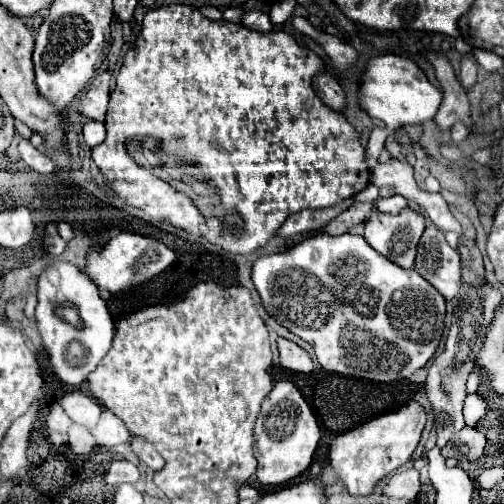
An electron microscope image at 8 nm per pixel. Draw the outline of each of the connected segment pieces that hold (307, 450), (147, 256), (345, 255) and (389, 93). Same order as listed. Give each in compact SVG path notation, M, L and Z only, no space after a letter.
M277 381L273 391L263 399L261 413L257 417L253 433L255 459L259 463L257 479L263 485L281 485L301 475L311 465L321 439L321 429L311 407L291 381Z
M119 233L103 243L101 251L91 249L87 255L87 273L99 285L105 287L109 293L119 293L123 289L131 289L161 271L165 271L175 261L175 253L157 239L143 237L139 233Z
M315 235L287 251L263 255L253 263L251 281L265 311L293 335L313 345L319 365L329 373L383 383L399 381L427 365L441 341L445 321L443 295L413 267L403 269L377 253L361 235Z
M401 55L371 57L361 73L359 105L369 117L383 121L389 131L403 125L415 125L433 119L441 105L441 99L443 99L441 91L437 91L429 83L425 73L409 57Z

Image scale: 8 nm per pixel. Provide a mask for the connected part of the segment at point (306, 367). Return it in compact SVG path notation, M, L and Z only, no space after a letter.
M283 337L277 339L277 347L279 347L279 361L283 369L291 369L297 373L311 373L313 361L305 349Z

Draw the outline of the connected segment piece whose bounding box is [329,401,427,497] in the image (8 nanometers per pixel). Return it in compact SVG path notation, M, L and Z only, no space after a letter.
M409 401L407 405L399 407L397 411L389 411L381 417L375 417L375 419L359 425L357 429L337 435L331 441L331 449L329 449L331 467L337 473L337 477L345 483L345 487L349 489L349 493L353 497L371 495L373 487L377 485L377 481L381 477L393 473L395 469L399 469L401 465L405 465L411 459L411 455L421 439L421 433L425 429L425 423L427 423L425 409L419 403Z

